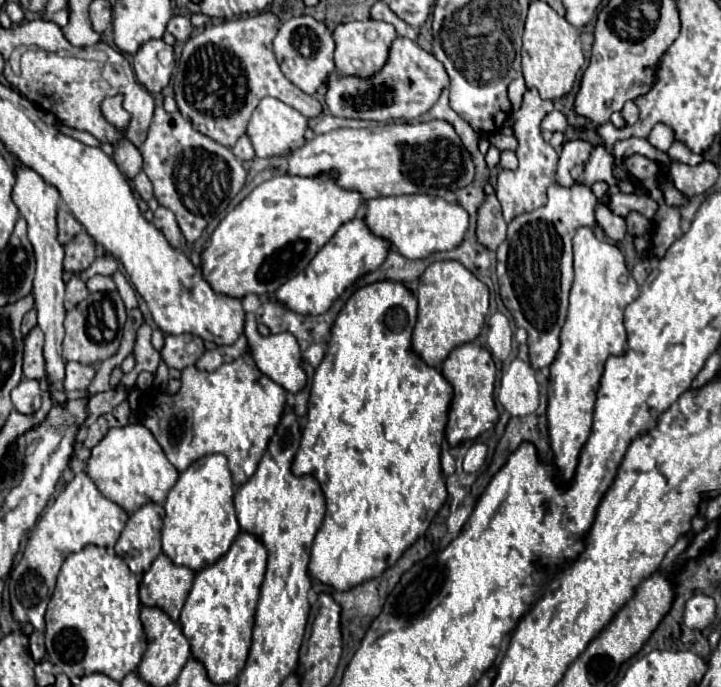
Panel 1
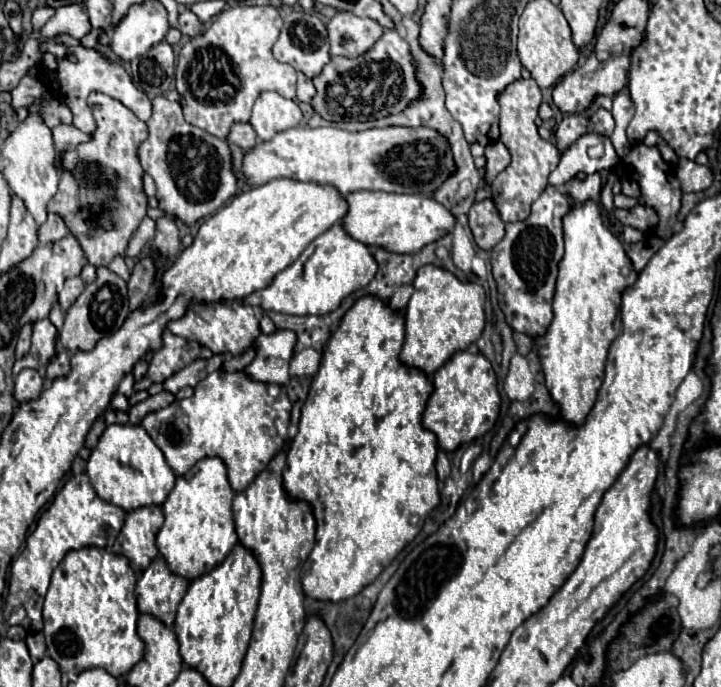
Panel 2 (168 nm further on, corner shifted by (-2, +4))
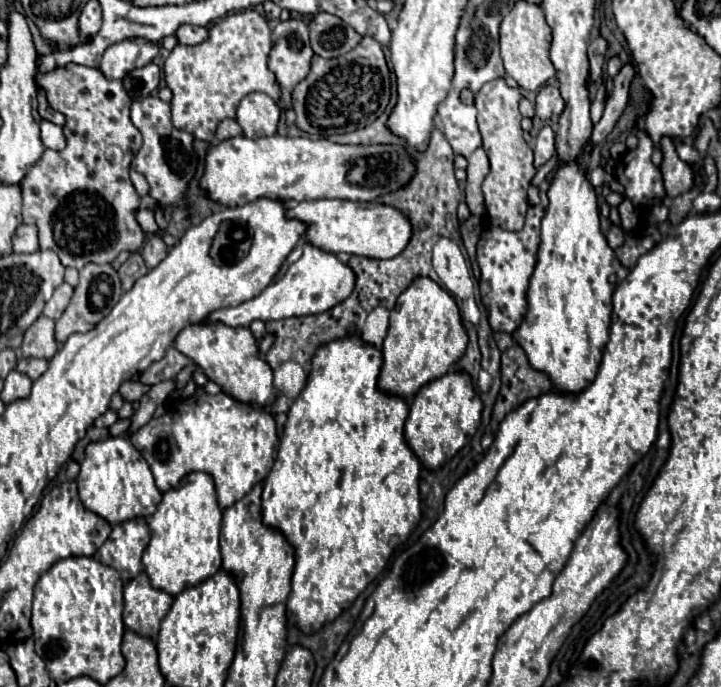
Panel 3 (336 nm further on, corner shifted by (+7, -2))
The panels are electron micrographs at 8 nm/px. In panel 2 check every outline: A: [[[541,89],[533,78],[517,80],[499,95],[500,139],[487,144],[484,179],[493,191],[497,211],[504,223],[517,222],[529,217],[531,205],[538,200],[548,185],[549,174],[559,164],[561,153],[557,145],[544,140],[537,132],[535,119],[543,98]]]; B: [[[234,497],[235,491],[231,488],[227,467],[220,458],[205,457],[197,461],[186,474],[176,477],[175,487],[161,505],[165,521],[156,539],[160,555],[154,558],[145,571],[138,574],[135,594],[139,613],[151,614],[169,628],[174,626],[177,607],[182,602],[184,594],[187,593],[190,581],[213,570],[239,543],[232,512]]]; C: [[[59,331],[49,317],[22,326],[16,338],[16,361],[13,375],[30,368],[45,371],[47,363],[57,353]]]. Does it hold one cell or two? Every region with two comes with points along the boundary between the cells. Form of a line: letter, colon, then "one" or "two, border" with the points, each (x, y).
A: two, border (500, 139), (510, 153), (510, 161), (490, 183)
B: two, border (161, 554), (166, 565), (174, 573), (183, 575), (190, 580)
C: two, border (32, 323), (29, 348), (20, 358), (16, 359)

